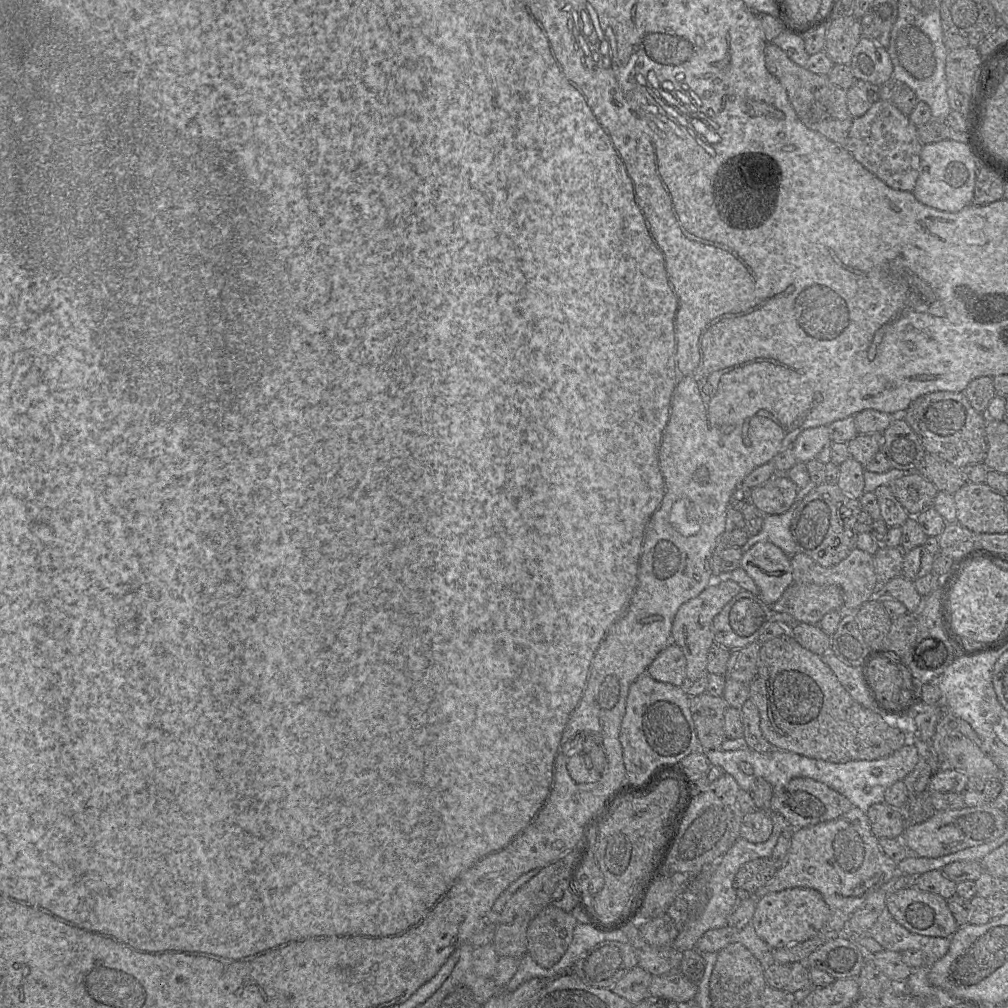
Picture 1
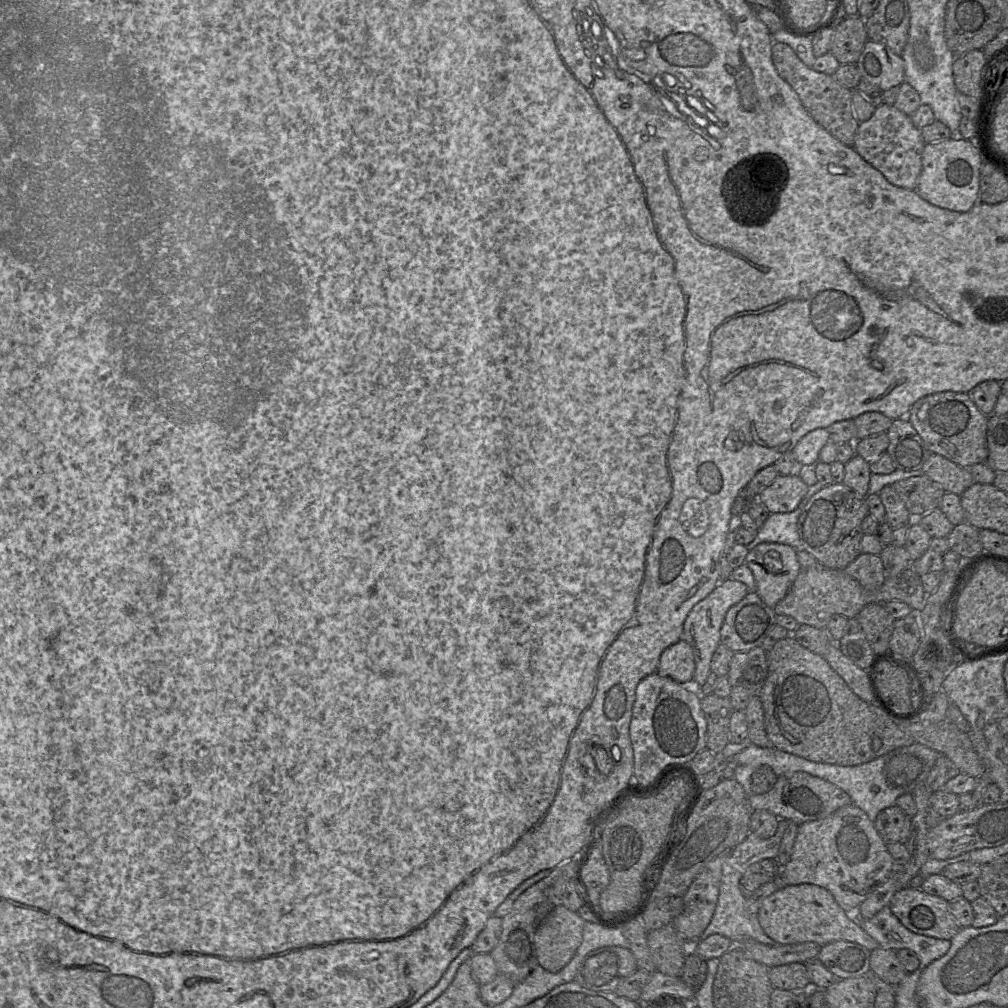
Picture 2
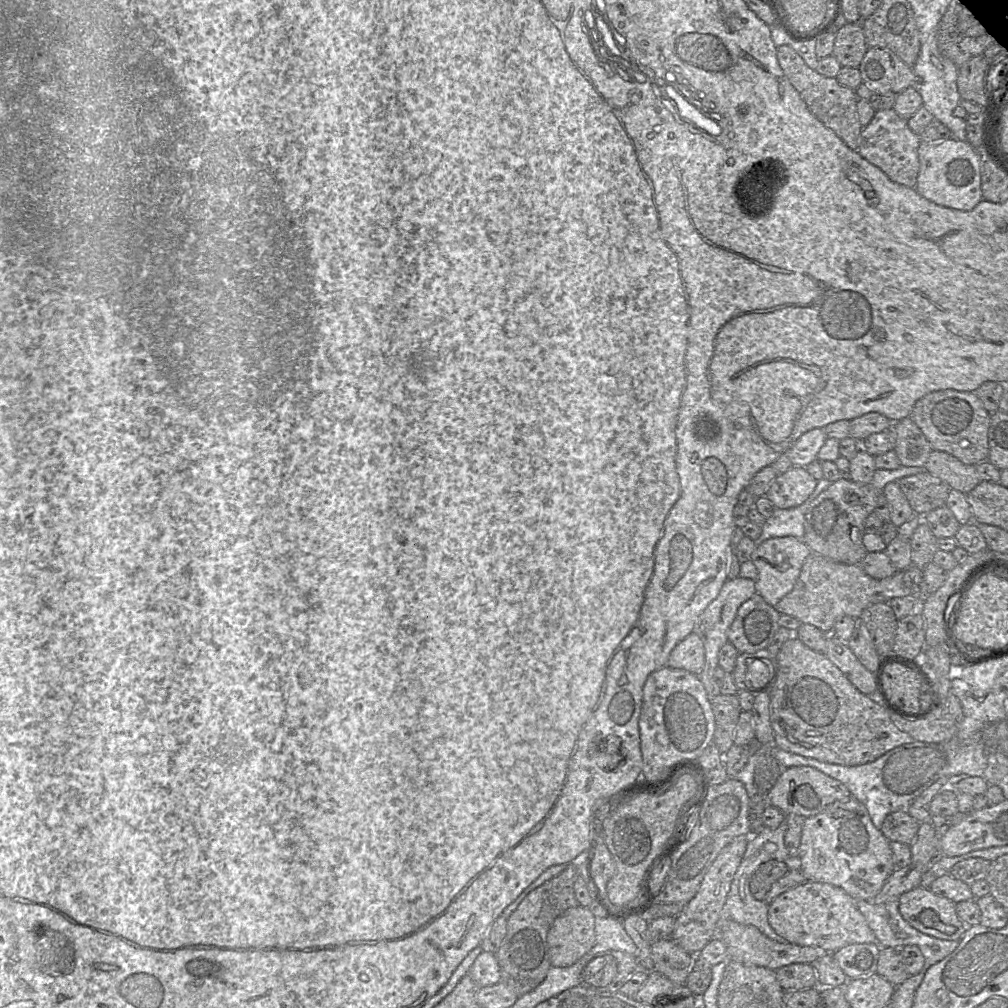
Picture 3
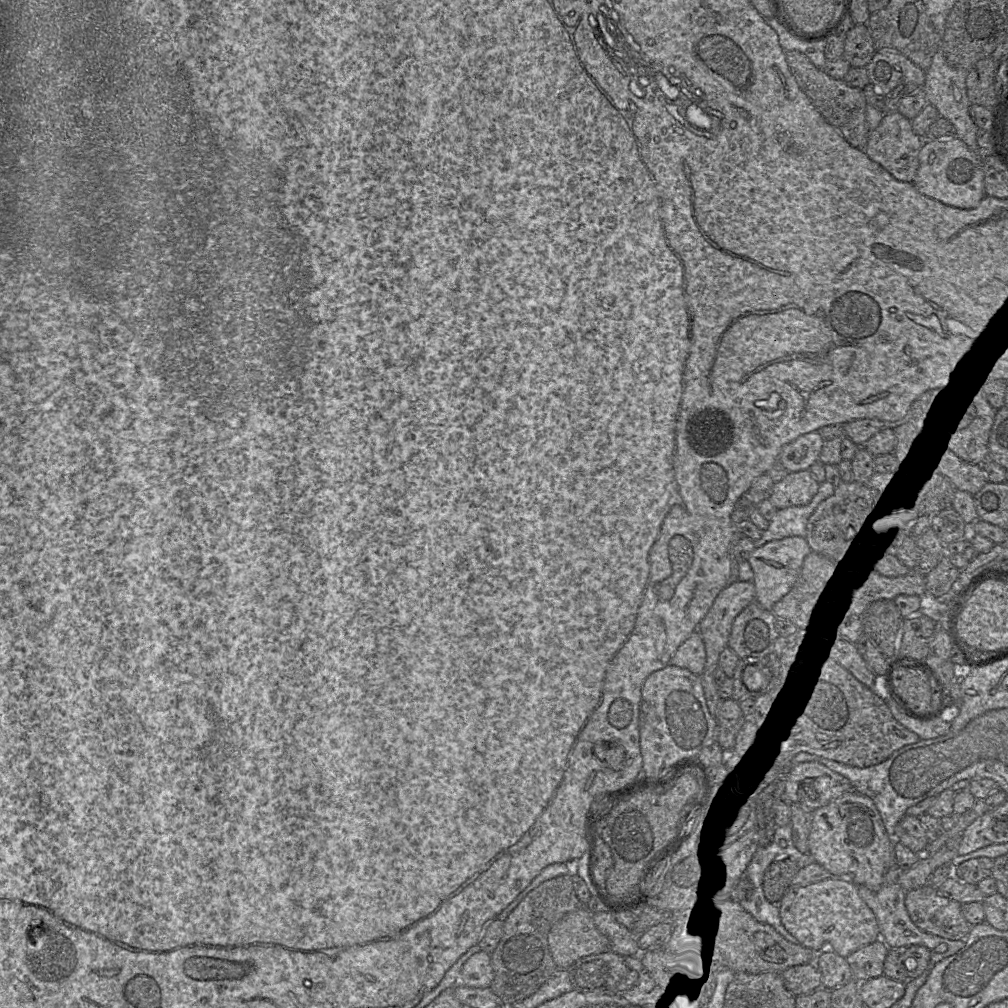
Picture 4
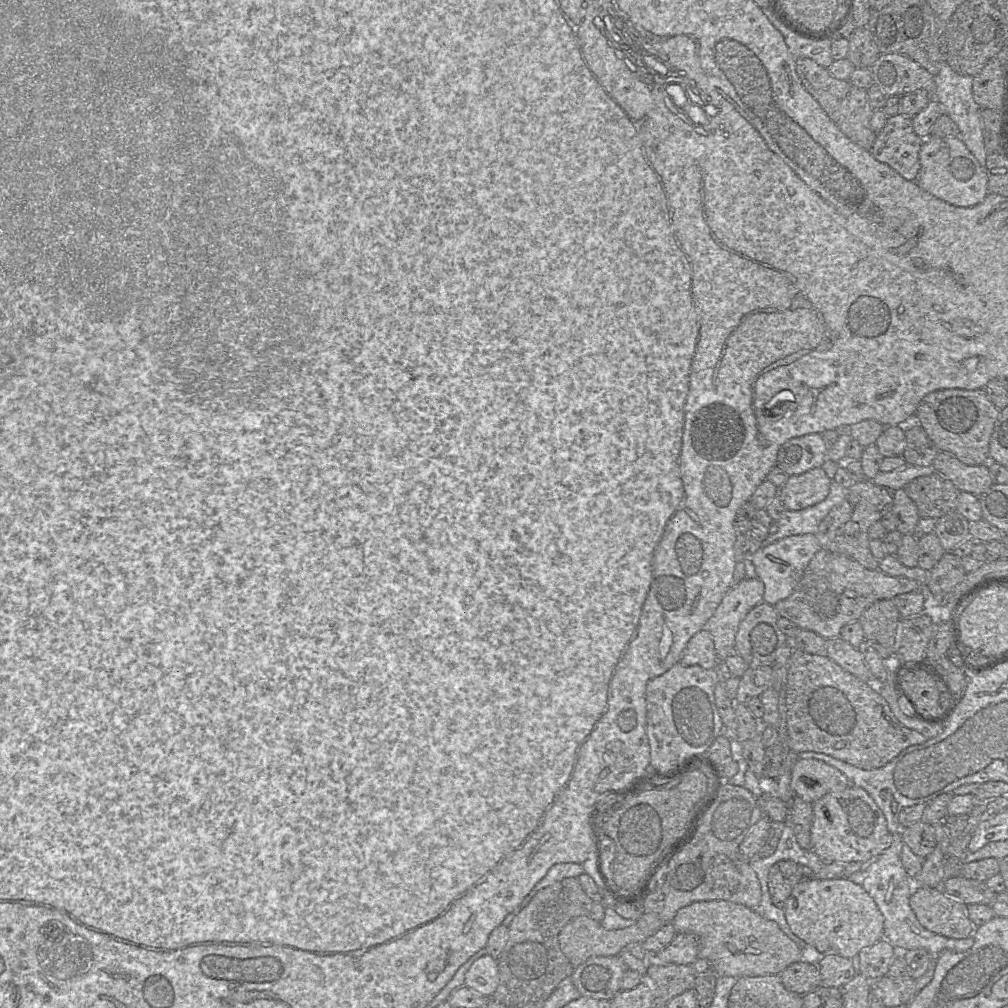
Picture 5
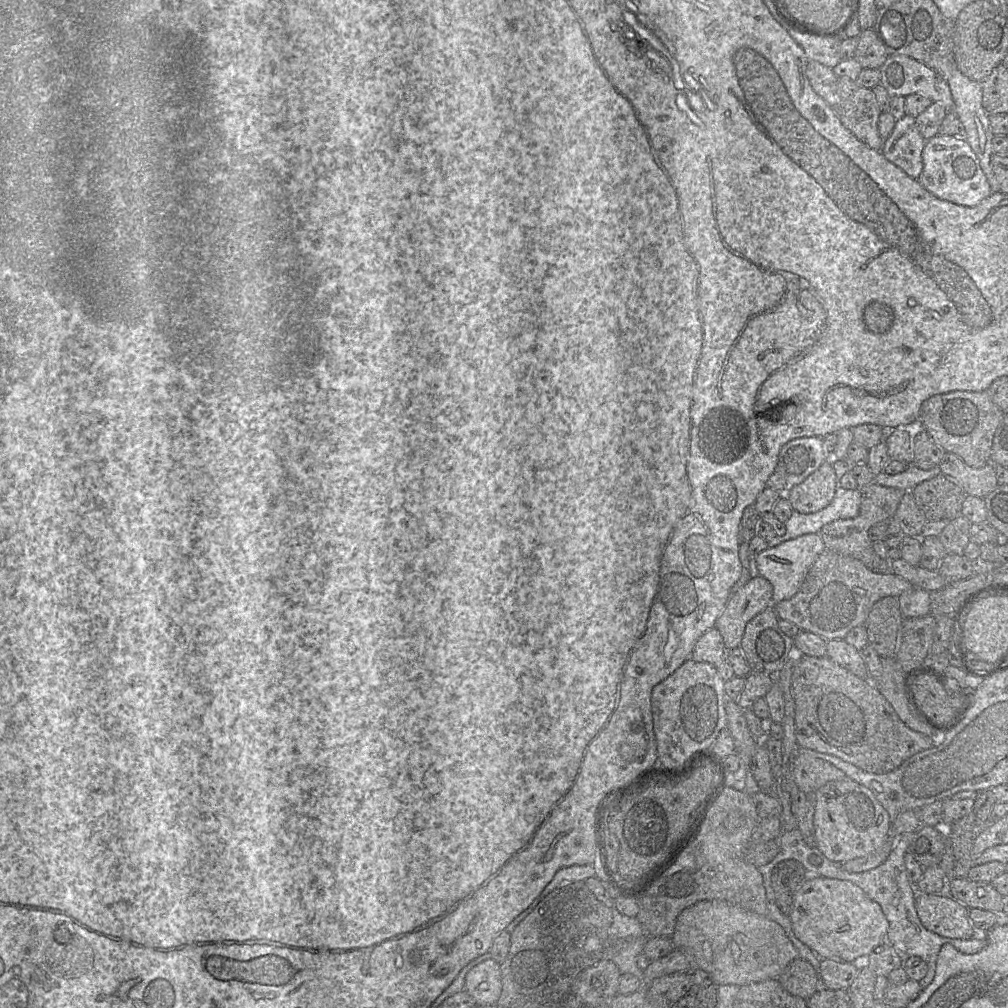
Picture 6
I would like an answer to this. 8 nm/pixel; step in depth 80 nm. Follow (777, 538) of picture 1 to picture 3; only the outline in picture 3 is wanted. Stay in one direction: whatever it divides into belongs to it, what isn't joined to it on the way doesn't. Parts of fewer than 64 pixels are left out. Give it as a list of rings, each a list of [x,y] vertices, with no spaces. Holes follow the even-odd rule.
[[[807,500],[801,506],[790,509],[774,509],[772,515],[762,525],[760,536],[753,540],[754,544],[758,546],[765,540],[787,536],[803,540],[804,516],[811,501],[813,500]]]

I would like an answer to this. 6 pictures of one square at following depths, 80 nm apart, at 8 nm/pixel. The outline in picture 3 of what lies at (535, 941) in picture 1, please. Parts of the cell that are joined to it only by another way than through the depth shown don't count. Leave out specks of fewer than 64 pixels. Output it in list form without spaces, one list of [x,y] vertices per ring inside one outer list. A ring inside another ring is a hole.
[[[584,906],[562,912],[547,934],[548,955],[552,967],[568,967],[588,954],[596,941],[595,916]]]

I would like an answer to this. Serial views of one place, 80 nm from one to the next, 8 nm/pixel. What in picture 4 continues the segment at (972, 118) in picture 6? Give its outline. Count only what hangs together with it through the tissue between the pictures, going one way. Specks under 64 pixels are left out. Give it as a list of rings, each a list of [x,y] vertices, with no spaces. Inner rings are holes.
[[[939,49],[933,56],[930,67],[925,71],[925,82],[922,90],[925,93],[927,104],[931,104],[937,109],[939,117],[943,117],[953,124],[956,130],[956,137],[961,139],[969,149],[978,152],[976,141],[978,127],[969,114],[971,103],[966,90],[968,71],[949,64],[942,49]]]

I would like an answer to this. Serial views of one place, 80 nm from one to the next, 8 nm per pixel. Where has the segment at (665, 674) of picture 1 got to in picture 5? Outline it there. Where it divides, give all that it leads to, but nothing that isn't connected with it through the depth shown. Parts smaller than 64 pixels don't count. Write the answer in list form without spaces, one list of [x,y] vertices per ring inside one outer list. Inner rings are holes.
[[[701,629],[688,641],[682,657],[684,666],[698,665],[704,669],[714,669],[718,663],[714,642],[711,634]]]

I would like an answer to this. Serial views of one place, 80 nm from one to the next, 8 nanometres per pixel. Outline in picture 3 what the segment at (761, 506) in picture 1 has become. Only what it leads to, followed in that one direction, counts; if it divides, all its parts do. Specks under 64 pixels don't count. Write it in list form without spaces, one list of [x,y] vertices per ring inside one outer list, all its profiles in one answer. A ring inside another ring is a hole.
[[[791,467],[786,473],[776,476],[763,497],[767,498],[774,509],[790,509],[801,505],[812,494],[817,480],[803,467]]]

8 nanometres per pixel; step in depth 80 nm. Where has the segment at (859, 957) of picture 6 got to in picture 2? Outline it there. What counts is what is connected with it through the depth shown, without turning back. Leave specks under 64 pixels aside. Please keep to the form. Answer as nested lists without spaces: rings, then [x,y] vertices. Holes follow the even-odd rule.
[[[814,884],[784,886],[766,897],[758,912],[763,931],[780,945],[815,942],[824,946],[834,941],[849,941],[870,951],[878,949],[878,942],[868,935],[853,914],[844,911],[833,895]]]

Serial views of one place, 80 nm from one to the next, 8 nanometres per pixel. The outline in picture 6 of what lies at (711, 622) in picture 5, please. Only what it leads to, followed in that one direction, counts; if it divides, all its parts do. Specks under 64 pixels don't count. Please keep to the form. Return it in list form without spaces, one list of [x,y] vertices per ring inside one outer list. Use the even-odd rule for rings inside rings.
[[[759,575],[750,578],[730,597],[714,625],[728,650],[740,647],[747,622],[772,607],[772,595],[771,583]]]

